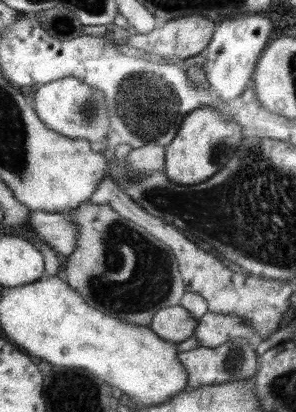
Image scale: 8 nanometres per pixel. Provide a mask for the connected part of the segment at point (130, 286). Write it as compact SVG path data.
M85 201L71 213L78 224L77 242L67 259L65 278L91 308L127 324L149 326L158 310L180 304L186 284L176 256L162 240L106 204Z

